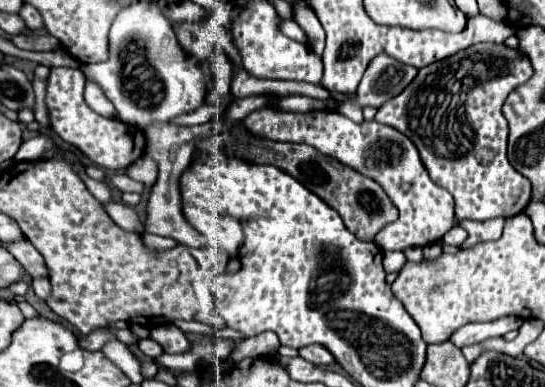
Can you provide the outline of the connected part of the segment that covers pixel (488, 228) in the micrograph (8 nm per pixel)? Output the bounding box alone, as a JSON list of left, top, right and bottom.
[457,218,503,246]

